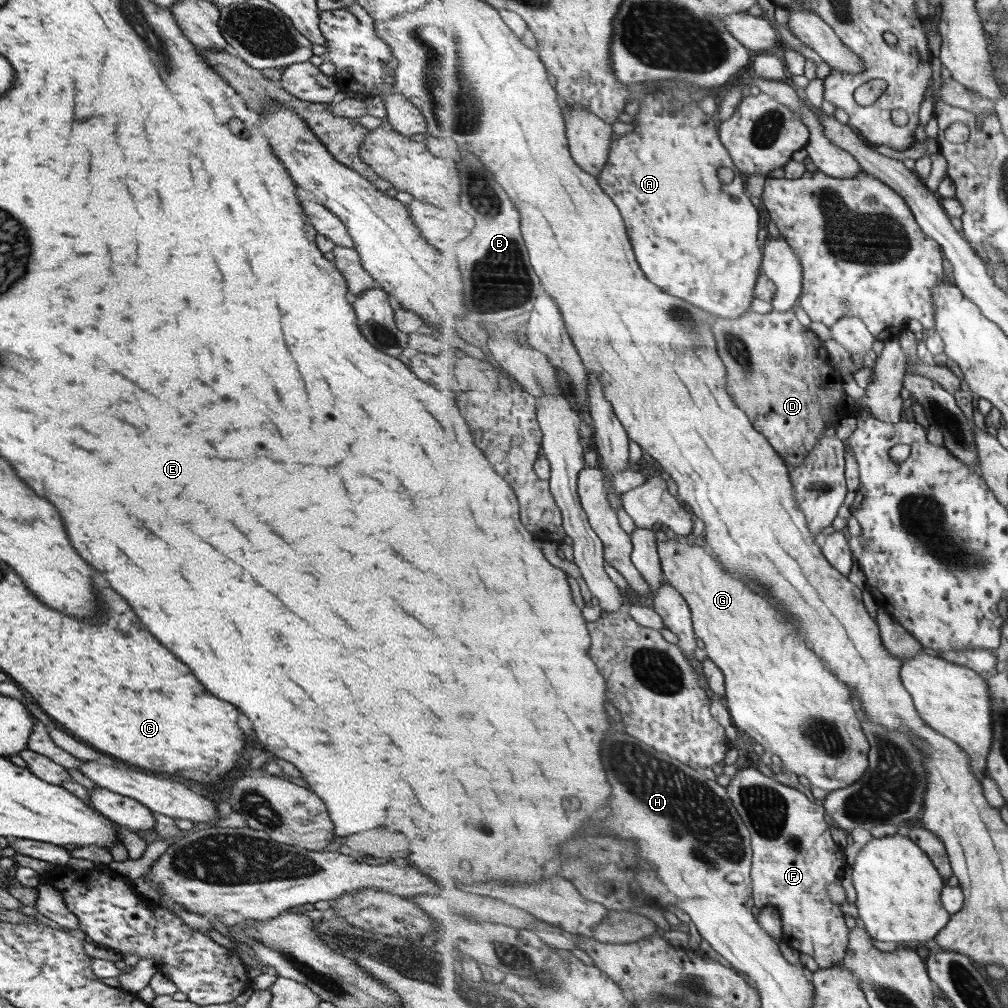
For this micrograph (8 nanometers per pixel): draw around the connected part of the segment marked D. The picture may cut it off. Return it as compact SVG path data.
M793 309L761 314L749 310L738 319L715 318L711 324L719 354L728 370L731 396L754 421L755 428L770 440L787 465L799 466L829 430L829 422L846 416L842 373L829 365L829 352L809 327L803 326Z

